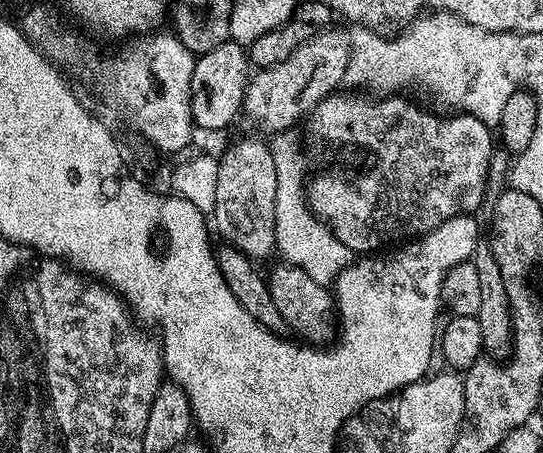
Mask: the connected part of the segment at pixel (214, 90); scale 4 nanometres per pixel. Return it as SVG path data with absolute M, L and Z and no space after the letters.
M228 40L220 47L201 54L194 62L190 84L190 115L199 130L222 129L233 123L242 113L242 101L246 97L246 83L252 76L252 66L243 46Z

